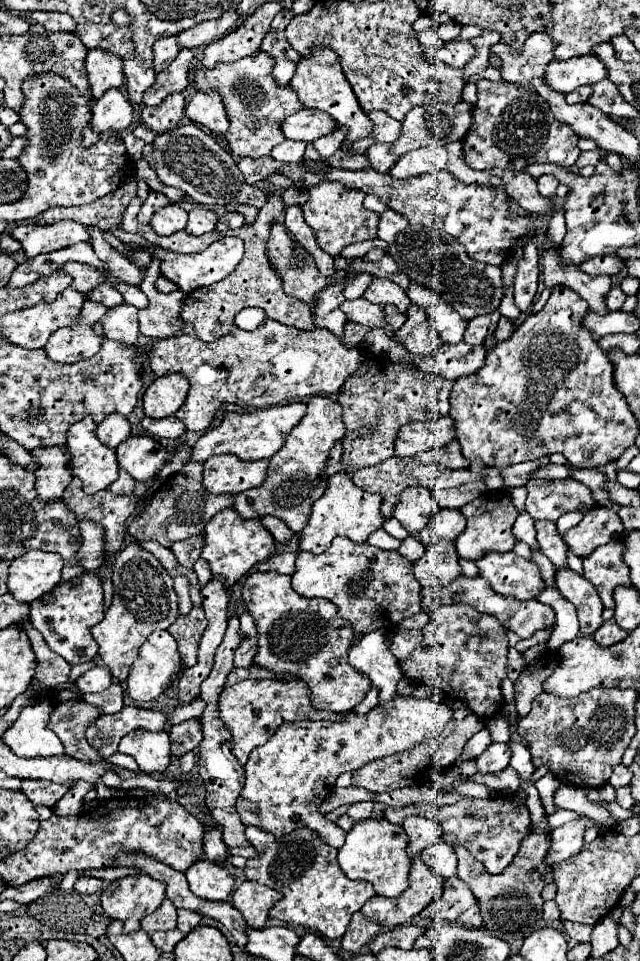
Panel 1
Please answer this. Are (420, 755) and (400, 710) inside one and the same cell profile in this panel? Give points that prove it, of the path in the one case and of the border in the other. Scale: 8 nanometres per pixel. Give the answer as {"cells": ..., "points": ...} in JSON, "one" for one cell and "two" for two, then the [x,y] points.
{"cells":"two","points":[[365,766],[369,762],[410,750],[427,740],[438,739],[444,732],[447,722],[453,718]]}

